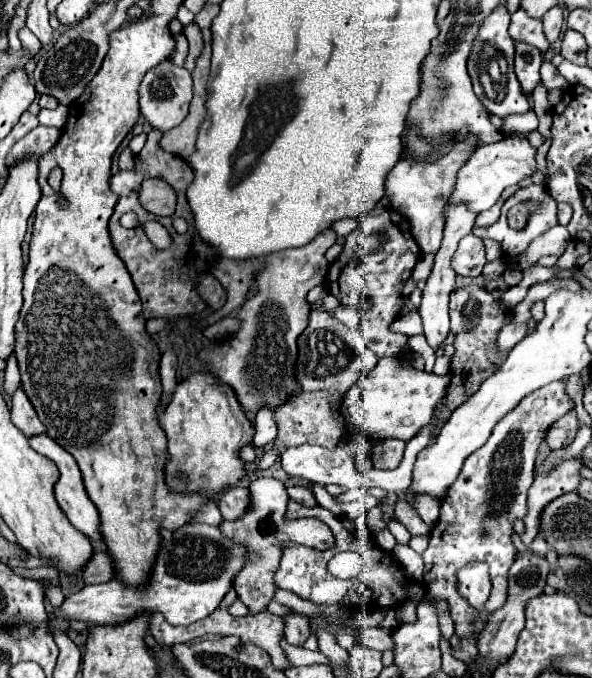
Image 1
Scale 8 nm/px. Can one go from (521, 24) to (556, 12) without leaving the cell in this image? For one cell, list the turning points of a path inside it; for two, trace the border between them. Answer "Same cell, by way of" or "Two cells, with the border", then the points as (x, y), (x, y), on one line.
Two cells, with the border (541, 19), (543, 23), (544, 35), (551, 44)

